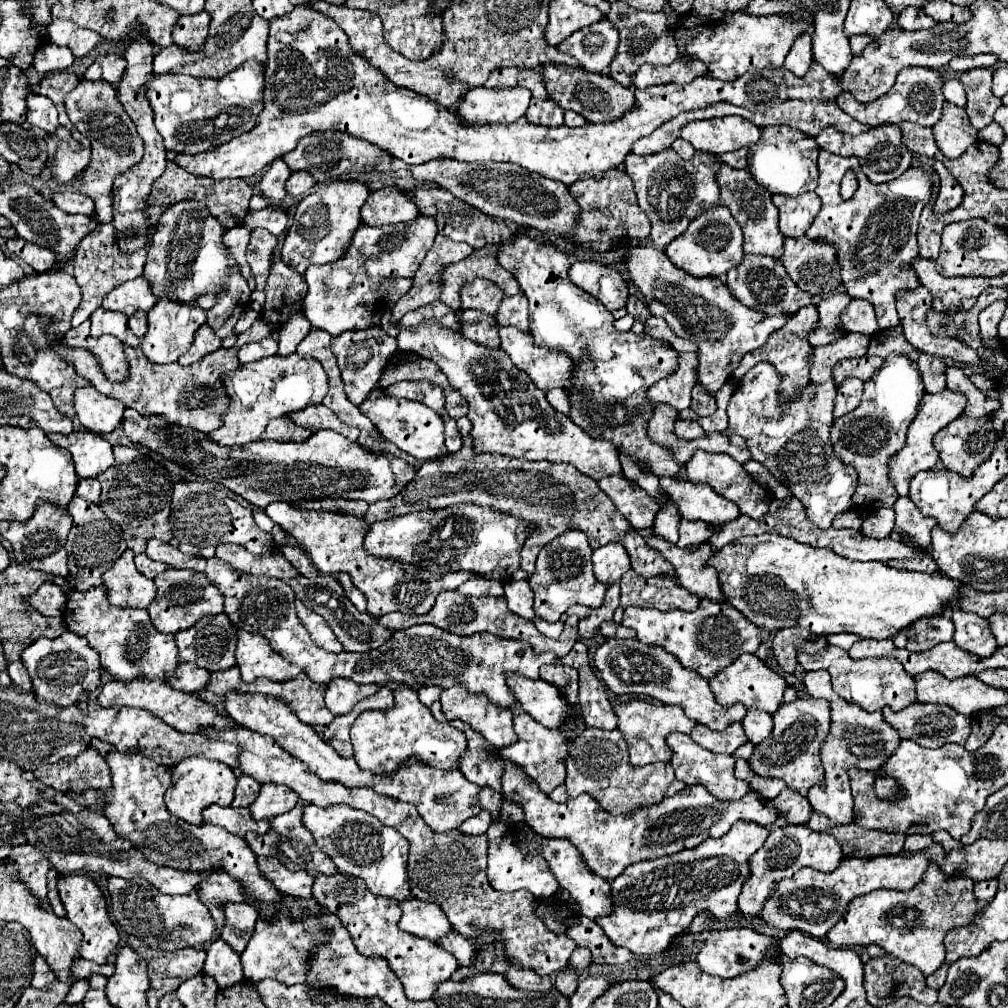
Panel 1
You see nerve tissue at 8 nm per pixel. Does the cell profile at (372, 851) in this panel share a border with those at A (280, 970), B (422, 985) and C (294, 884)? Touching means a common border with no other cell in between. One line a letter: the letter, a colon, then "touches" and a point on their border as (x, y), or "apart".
A: apart
B: touches (367, 887)
C: apart

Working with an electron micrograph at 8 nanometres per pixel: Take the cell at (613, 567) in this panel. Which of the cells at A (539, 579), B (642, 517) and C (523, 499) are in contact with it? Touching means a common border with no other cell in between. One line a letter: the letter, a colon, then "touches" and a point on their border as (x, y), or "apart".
A: touches (593, 573)
B: apart
C: touches (621, 546)

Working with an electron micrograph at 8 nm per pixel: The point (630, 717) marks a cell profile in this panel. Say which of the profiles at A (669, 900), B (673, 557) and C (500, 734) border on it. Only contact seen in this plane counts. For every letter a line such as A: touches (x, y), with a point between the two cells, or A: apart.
A: apart
B: apart
C: apart

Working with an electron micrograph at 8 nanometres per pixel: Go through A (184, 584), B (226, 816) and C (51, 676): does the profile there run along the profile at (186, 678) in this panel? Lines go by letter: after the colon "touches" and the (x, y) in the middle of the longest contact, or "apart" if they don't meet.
A: apart
B: apart
C: apart

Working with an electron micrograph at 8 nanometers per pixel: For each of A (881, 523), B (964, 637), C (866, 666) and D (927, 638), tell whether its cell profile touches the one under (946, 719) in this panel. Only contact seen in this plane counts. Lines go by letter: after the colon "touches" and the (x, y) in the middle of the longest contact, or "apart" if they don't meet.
A: apart
B: apart
C: touches (899, 710)
D: apart

